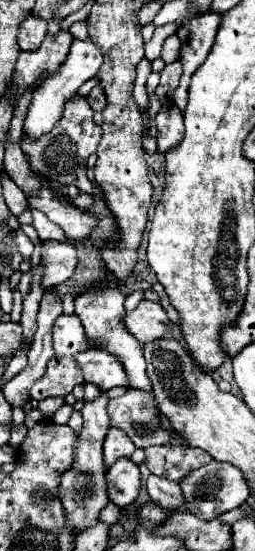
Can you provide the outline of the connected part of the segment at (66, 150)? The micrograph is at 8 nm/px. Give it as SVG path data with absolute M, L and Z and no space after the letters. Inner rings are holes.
M73 96L71 102L67 102L67 108L63 110L63 120L59 120L59 124L47 134L43 136L43 140L37 140L35 144L27 144L27 140L21 140L21 148L29 158L31 168L37 172L37 176L41 178L49 178L51 182L69 186L75 184L81 192L85 194L93 194L93 184L89 182L85 170L87 170L87 158L89 154L93 154L99 146L101 140L101 128L93 122L93 110L87 104L85 98Z

